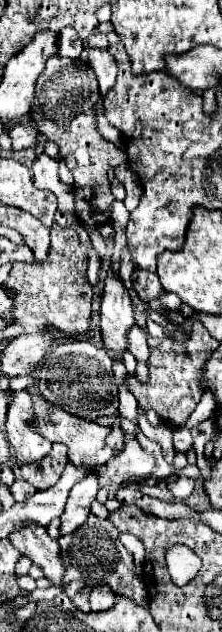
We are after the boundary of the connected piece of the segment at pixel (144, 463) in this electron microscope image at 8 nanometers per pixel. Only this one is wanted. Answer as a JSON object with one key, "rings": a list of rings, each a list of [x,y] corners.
{"rings":[[[129,438],[125,450],[111,462],[99,466],[99,484],[105,490],[115,490],[127,478],[151,478],[155,458],[147,454],[135,438]]]}

